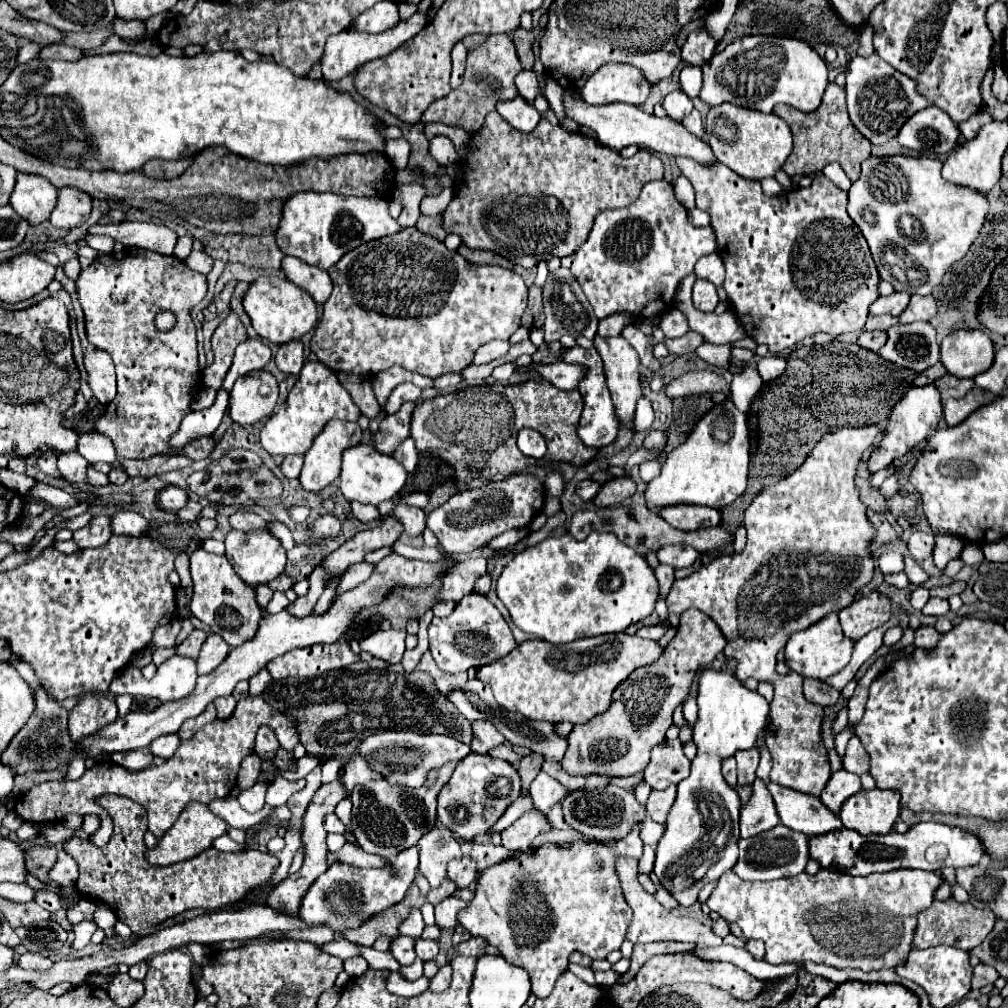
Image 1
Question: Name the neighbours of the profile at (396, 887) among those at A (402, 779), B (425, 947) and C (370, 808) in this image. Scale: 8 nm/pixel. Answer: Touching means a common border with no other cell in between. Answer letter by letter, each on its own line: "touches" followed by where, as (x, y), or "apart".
A: apart
B: apart
C: touches (403, 851)

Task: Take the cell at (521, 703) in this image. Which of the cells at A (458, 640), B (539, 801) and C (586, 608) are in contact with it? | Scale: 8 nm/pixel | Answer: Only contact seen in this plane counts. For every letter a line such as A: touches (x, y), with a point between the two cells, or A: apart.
A: touches (498, 658)
B: apart
C: touches (576, 638)

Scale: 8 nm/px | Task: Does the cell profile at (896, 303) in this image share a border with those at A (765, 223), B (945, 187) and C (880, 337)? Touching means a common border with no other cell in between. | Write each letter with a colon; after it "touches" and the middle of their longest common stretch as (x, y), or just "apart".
A: touches (871, 304)
B: touches (903, 290)
C: apart

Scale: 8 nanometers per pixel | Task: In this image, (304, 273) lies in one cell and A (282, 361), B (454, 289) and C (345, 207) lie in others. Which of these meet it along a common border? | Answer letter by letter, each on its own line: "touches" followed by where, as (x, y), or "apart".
A: apart
B: touches (332, 285)
C: touches (306, 262)

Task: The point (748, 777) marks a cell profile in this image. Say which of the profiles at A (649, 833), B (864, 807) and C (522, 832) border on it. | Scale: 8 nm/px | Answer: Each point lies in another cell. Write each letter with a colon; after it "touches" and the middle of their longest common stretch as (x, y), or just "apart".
A: apart
B: apart
C: apart

